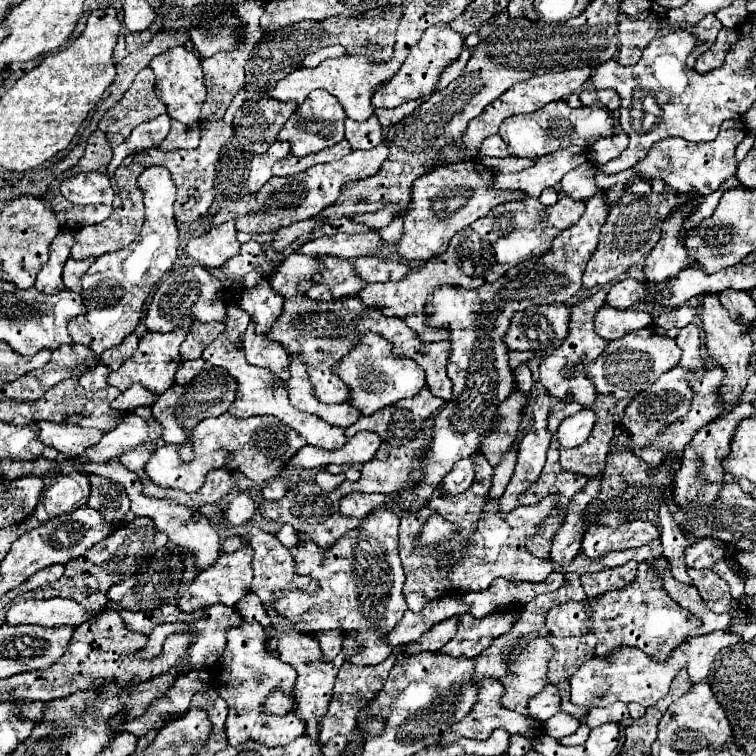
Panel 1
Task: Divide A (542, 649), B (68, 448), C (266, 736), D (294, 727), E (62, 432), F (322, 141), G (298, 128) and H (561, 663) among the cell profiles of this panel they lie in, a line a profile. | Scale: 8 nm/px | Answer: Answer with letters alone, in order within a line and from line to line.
A
B E
C D
F G
H

